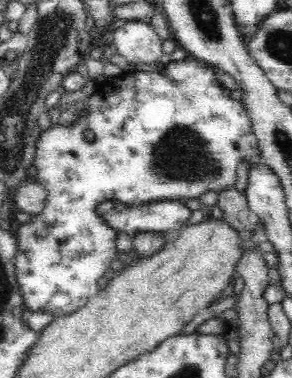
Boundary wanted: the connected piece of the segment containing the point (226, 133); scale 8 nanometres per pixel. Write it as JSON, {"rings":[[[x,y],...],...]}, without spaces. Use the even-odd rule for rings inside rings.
{"rings":[[[188,57],[178,61],[171,61],[164,65],[162,69],[155,72],[151,71],[131,71],[122,72],[119,76],[105,79],[97,84],[96,91],[88,98],[88,113],[78,119],[78,124],[72,127],[64,127],[61,124],[51,126],[50,129],[42,131],[35,153],[35,168],[38,171],[37,183],[45,187],[47,193],[47,204],[43,210],[36,215],[29,224],[18,228],[18,251],[16,254],[17,272],[19,284],[22,286],[27,310],[37,311],[42,309],[54,314],[55,317],[71,314],[78,308],[81,308],[89,296],[94,296],[100,289],[97,286],[97,280],[103,277],[110,262],[116,258],[115,250],[115,230],[108,226],[106,221],[96,213],[97,207],[103,201],[120,200],[127,204],[141,204],[145,200],[159,200],[159,198],[170,198],[171,200],[182,200],[185,202],[188,198],[198,198],[209,190],[223,190],[225,186],[235,184],[235,175],[237,164],[241,158],[249,159],[249,163],[257,163],[261,159],[257,154],[258,148],[255,135],[251,130],[249,117],[243,110],[243,105],[230,96],[229,90],[223,87],[215,78],[212,71],[203,67],[203,64]],[[84,130],[93,132],[93,138],[89,140],[84,135]]]}

